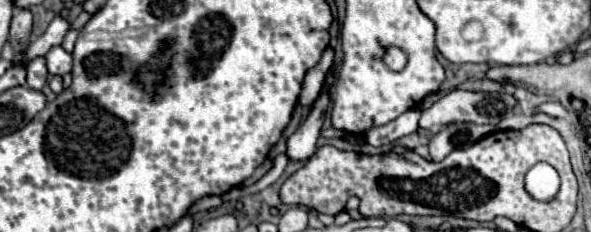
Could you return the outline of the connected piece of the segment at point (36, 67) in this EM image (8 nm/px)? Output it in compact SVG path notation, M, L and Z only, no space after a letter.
M35 58L27 66L27 86L33 90L43 90L49 80L49 72L45 70L45 58Z

